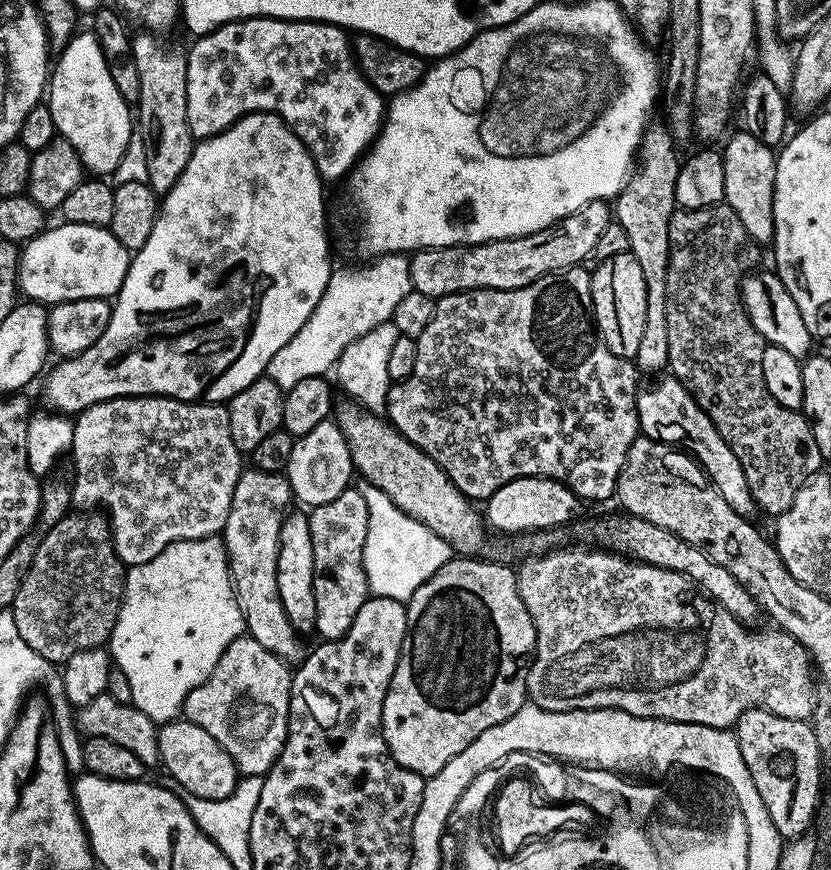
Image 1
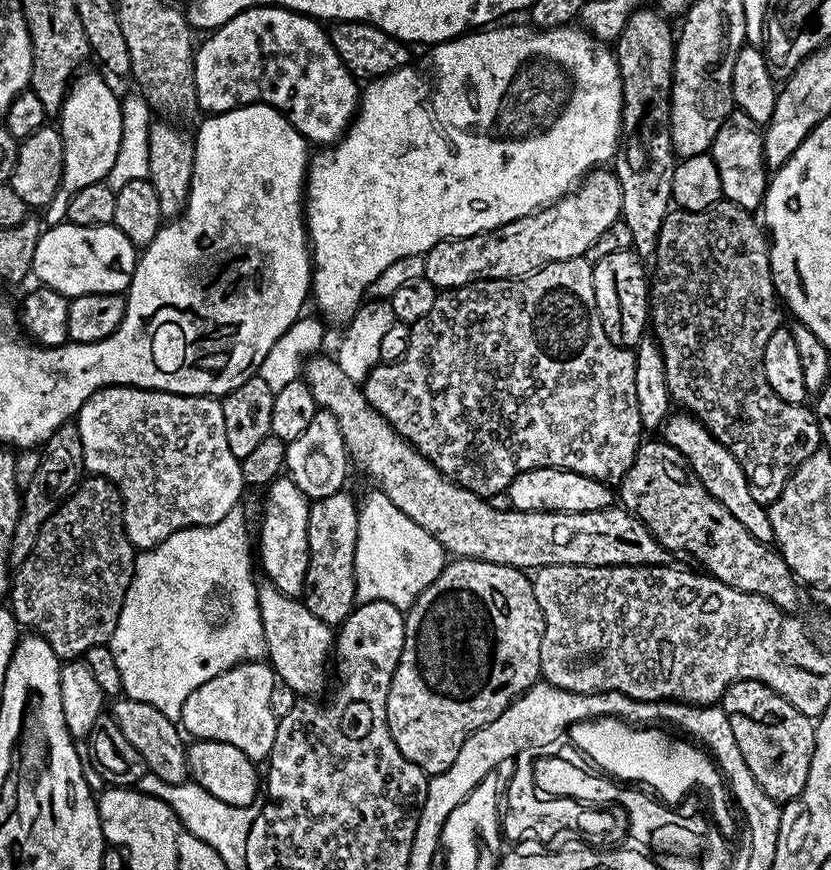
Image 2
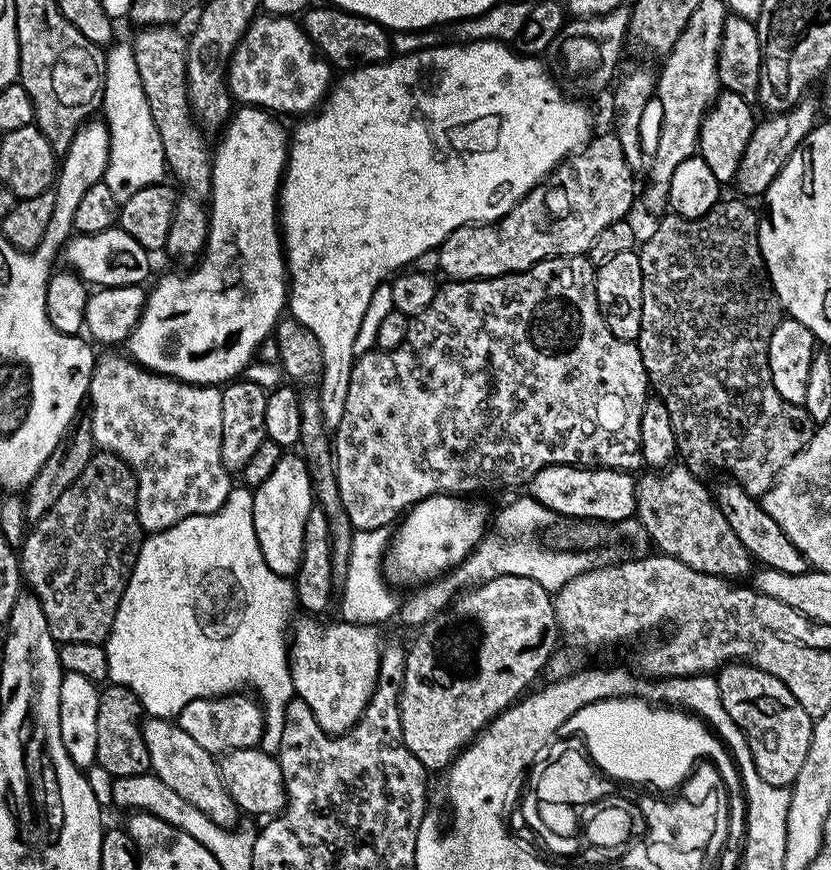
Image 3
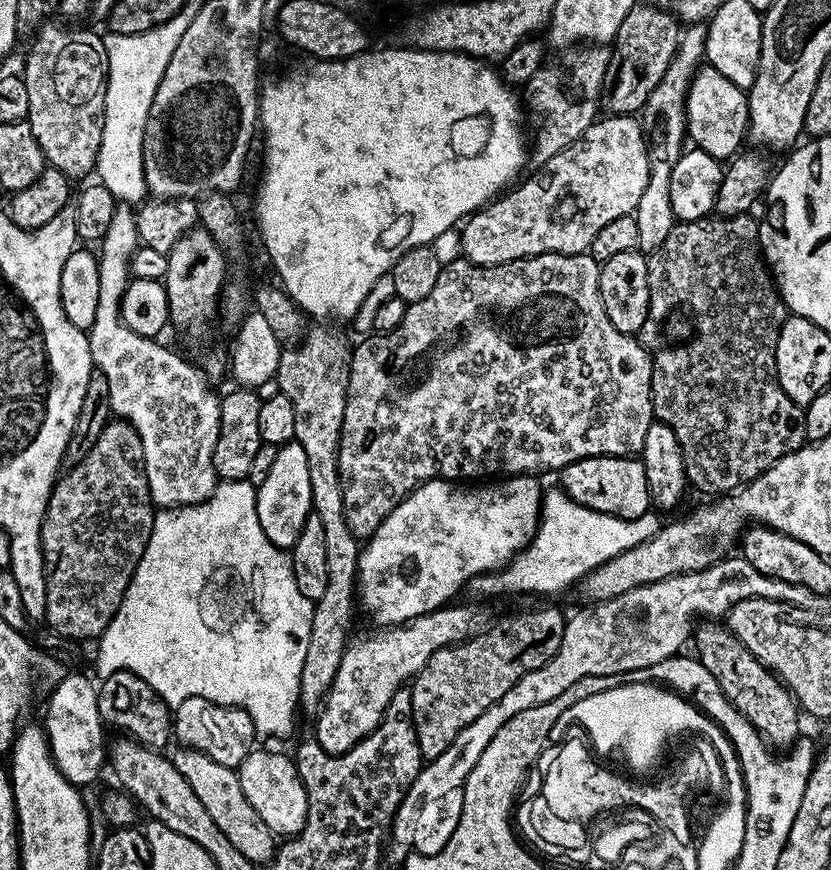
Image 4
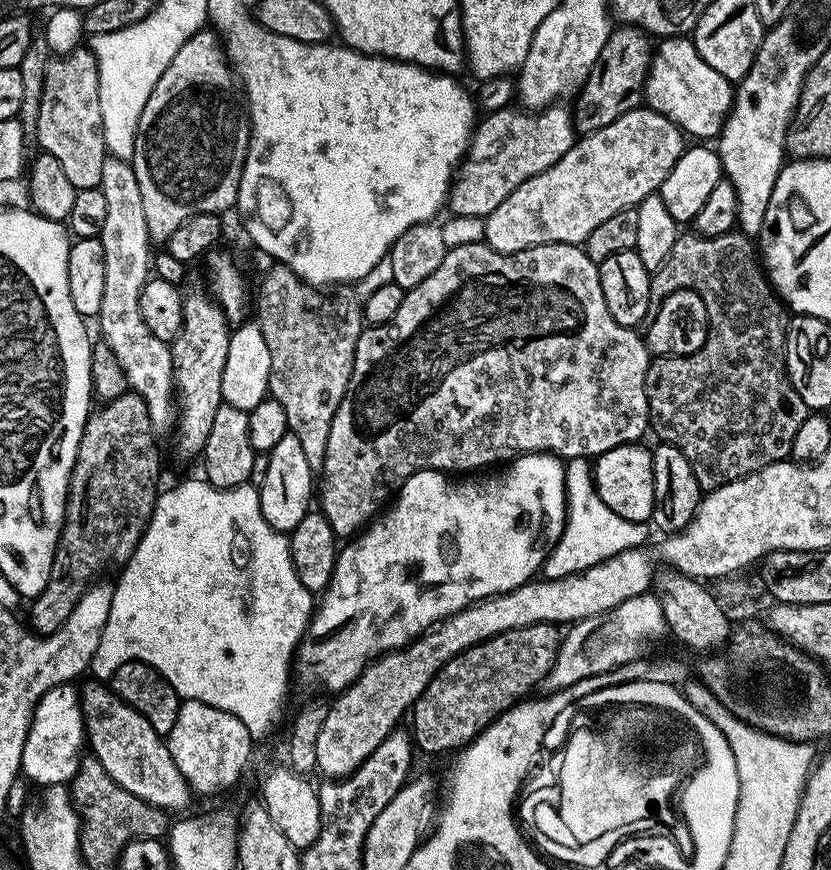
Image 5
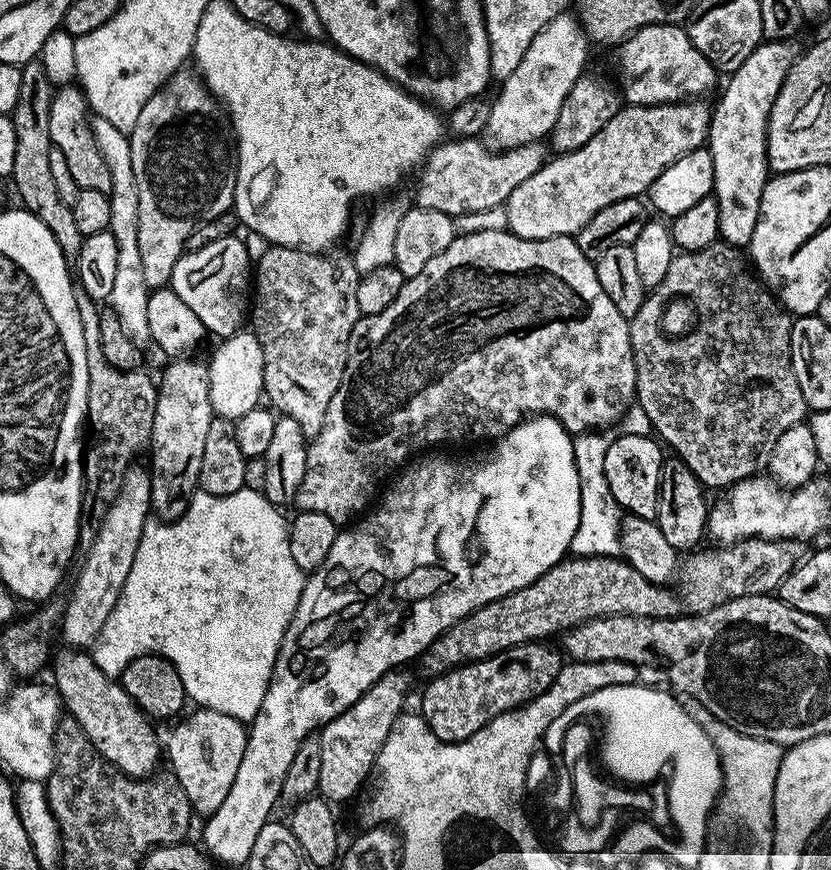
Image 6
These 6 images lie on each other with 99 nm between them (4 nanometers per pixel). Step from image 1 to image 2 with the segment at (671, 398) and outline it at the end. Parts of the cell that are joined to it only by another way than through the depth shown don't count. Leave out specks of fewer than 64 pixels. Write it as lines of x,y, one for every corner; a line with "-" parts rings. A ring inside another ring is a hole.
691,414
679,415
669,415
668,419
664,421
662,425
663,443
669,444
680,453
692,475
699,480
700,485
715,500
722,502
722,506
726,506
726,510
730,510
730,514
734,514
734,518
738,518
738,522
742,522
742,526
746,526
746,530
750,530
750,534
754,534
754,538
758,542
771,545
773,543
772,523
768,517
768,508
754,502
754,494
750,494
748,479
738,458
734,454
730,454
730,450
726,450
726,446
722,446
722,442
718,442
708,433
701,420

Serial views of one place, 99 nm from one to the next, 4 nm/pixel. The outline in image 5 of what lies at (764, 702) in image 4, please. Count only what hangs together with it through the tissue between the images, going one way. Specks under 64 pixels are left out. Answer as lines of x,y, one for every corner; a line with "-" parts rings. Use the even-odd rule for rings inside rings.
675,570
663,571
655,573
654,592
664,608
665,625
676,635
677,642
693,648
699,654
712,654
723,649
730,639
728,616
723,608
725,605
715,595
712,597
701,581
691,580

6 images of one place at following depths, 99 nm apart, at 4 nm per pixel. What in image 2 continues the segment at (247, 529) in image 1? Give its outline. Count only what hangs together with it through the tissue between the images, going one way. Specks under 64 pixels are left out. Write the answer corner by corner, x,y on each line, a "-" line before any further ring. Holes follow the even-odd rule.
261,583
256,593
267,663
272,665
279,683
297,692
297,697
315,697
315,692
324,688
324,675
330,672
330,657
334,652
333,629
326,622
314,618
299,599
279,592
270,583

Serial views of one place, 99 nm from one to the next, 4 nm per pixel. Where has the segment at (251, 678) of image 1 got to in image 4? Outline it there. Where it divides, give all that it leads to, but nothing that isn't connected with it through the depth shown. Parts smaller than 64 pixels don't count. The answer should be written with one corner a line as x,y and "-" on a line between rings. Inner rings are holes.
201,696
186,698
186,702
175,705
174,736
183,747
193,748
214,762
222,762
222,766
239,769
240,764
248,757
253,747
252,740
257,739
254,722
250,722
250,714
246,710
215,704
-
252,744
252,745
251,745

